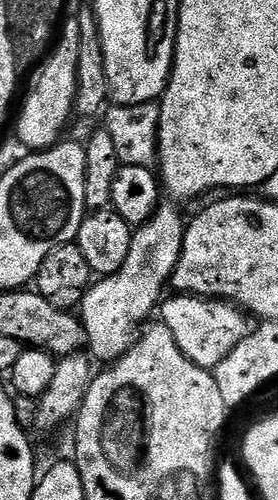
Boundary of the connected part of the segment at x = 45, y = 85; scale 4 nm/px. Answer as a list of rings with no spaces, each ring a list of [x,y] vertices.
[[[66,24],[55,48],[32,70],[29,90],[25,93],[25,102],[21,105],[21,114],[17,117],[17,137],[26,145],[26,150],[40,151],[51,149],[62,140],[65,124],[75,113],[77,103],[77,64],[81,50],[80,24]]]

